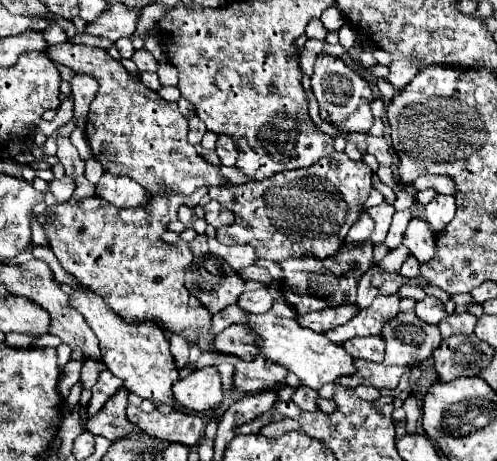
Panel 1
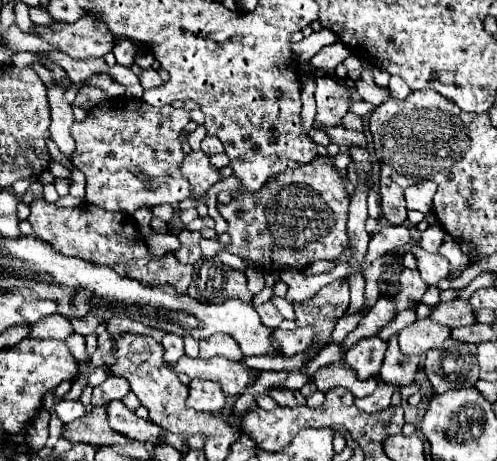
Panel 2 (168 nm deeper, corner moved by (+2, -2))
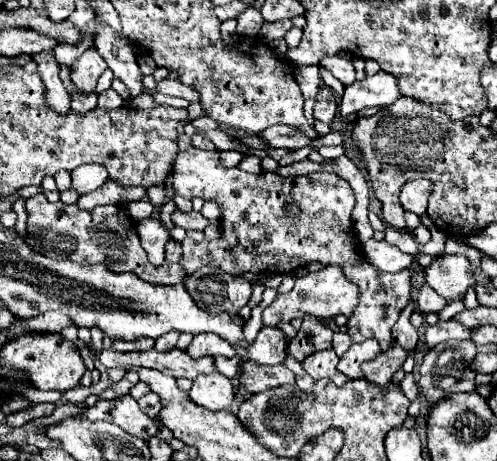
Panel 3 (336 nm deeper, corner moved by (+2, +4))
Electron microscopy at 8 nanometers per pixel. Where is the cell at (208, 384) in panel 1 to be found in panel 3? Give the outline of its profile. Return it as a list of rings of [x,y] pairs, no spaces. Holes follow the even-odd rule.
[[[212,372],[198,376],[190,388],[190,398],[210,410],[226,410],[234,400],[234,388],[230,378]]]

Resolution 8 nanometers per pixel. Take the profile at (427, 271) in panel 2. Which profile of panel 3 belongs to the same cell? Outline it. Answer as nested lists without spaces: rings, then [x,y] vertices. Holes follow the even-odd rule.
[[[440,256],[424,272],[428,286],[444,298],[460,300],[466,288],[474,286],[472,268],[466,256]]]

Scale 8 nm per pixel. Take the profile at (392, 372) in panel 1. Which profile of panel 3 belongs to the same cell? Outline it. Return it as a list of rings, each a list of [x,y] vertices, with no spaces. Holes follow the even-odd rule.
[[[324,350],[324,352],[314,352],[314,354],[310,354],[310,356],[302,362],[302,366],[304,366],[304,370],[306,370],[314,380],[328,378],[328,380],[332,380],[336,386],[340,386],[340,384],[346,384],[346,382],[352,380],[352,378],[344,376],[344,374],[338,370],[338,362],[340,362],[340,358],[336,356],[334,350]]]

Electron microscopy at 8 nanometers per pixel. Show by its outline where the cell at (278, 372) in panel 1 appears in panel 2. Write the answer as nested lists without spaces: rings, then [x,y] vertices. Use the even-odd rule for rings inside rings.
[[[182,356],[176,364],[168,364],[174,374],[186,374],[192,378],[218,382],[226,396],[240,396],[246,386],[252,382],[252,370],[242,366],[240,362],[230,362],[222,356],[214,356],[208,360]]]

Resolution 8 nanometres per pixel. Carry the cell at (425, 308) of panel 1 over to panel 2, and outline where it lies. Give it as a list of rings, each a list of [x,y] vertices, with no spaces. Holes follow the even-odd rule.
[[[450,300],[450,302],[442,302],[440,306],[436,306],[430,320],[450,326],[450,328],[472,326],[476,324],[476,310],[468,302]]]

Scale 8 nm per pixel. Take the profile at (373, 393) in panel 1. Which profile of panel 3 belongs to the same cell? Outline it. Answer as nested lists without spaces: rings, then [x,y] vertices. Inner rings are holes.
[[[394,346],[386,352],[382,352],[376,360],[372,360],[372,364],[364,364],[364,372],[366,372],[366,380],[374,382],[378,388],[386,388],[394,376],[396,370],[402,368],[406,360],[406,352],[400,346]]]

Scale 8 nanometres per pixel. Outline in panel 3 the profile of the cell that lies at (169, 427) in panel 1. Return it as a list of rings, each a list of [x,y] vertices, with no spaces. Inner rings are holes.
[[[130,394],[112,398],[112,400],[98,400],[96,406],[86,410],[86,418],[92,422],[96,422],[96,420],[112,422],[112,424],[120,426],[124,432],[140,436],[142,440],[160,436],[162,440],[170,442],[174,438],[172,432],[168,432],[168,428],[164,428],[158,418],[146,416]]]

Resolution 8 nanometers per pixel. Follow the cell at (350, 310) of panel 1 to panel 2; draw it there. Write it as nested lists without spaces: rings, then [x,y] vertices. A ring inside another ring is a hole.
[[[276,328],[274,334],[276,334],[276,346],[280,346],[280,356],[290,358],[296,354],[302,354],[310,346],[314,330],[312,328],[296,328],[294,332],[290,332],[290,330]]]

